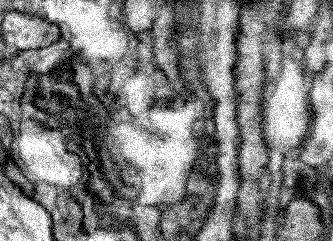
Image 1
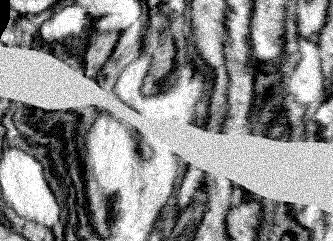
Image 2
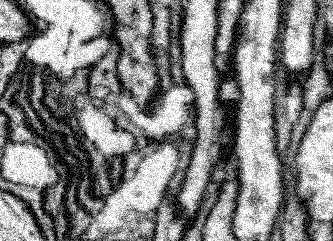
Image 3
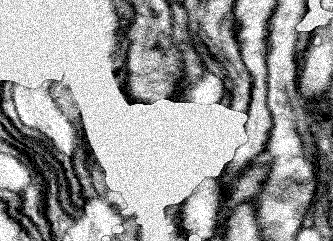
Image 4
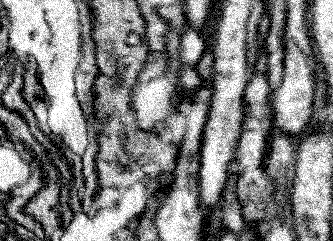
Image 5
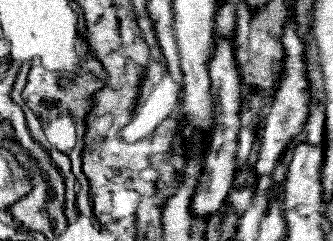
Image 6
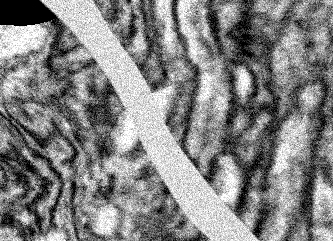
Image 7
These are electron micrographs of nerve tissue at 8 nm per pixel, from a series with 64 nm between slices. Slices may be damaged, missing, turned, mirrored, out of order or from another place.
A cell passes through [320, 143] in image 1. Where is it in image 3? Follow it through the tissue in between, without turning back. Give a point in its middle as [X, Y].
[323, 160]

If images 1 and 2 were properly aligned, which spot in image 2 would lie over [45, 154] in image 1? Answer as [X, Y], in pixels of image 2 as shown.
[33, 178]

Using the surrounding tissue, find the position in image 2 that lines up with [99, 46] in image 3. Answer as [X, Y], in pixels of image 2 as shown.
[120, 14]

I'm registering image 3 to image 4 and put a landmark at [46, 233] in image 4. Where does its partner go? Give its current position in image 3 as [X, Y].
[51, 232]

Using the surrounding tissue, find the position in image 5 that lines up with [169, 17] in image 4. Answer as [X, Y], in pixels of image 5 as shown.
[148, 24]

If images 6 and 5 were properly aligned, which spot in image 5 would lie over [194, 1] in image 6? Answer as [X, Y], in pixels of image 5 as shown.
[204, 15]

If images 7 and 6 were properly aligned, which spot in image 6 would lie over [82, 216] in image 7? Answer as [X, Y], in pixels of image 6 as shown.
[96, 206]

